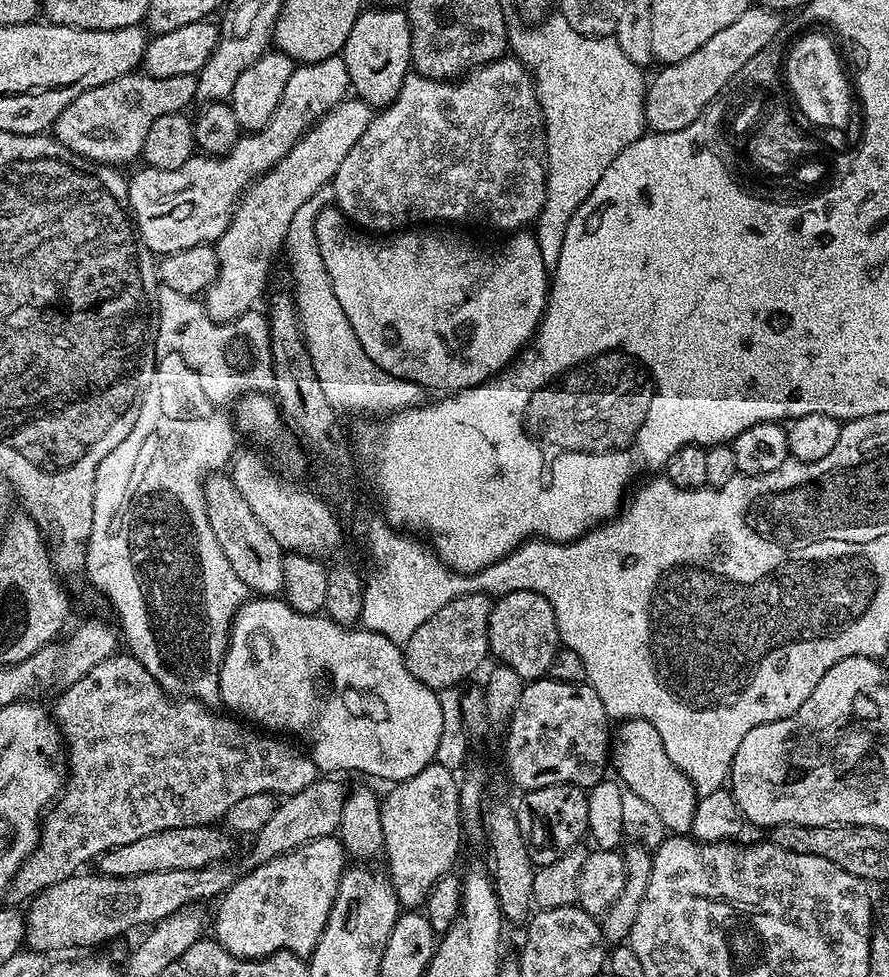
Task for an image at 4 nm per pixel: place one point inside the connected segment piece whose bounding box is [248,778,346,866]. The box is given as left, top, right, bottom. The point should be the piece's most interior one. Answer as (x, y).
(314, 812)

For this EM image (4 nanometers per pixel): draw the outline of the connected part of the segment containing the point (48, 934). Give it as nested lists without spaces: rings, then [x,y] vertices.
[[[227,863],[211,864],[198,870],[162,870],[154,874],[136,874],[130,878],[117,876],[84,876],[77,874],[58,882],[40,893],[27,905],[24,922],[24,942],[33,952],[64,952],[67,948],[96,948],[131,928],[147,929],[162,918],[170,918],[178,910],[199,905],[199,900],[212,900],[224,895],[234,881],[234,874]]]

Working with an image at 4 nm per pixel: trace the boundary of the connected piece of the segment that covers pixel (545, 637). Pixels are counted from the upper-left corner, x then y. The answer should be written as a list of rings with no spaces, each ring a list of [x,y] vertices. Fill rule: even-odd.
[[[526,590],[499,597],[488,616],[488,647],[499,663],[514,670],[525,682],[547,677],[550,662],[554,662],[554,654],[562,647],[554,606],[542,594]]]

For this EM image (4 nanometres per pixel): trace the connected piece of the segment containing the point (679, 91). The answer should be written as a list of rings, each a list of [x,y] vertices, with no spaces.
[[[753,6],[741,14],[735,22],[730,22],[726,30],[718,30],[706,46],[698,46],[690,58],[682,62],[665,64],[656,77],[649,79],[644,94],[644,122],[653,132],[677,132],[694,122],[704,107],[720,95],[720,91],[742,70],[750,58],[760,56],[767,49],[768,43],[782,27],[781,13],[771,8]]]

